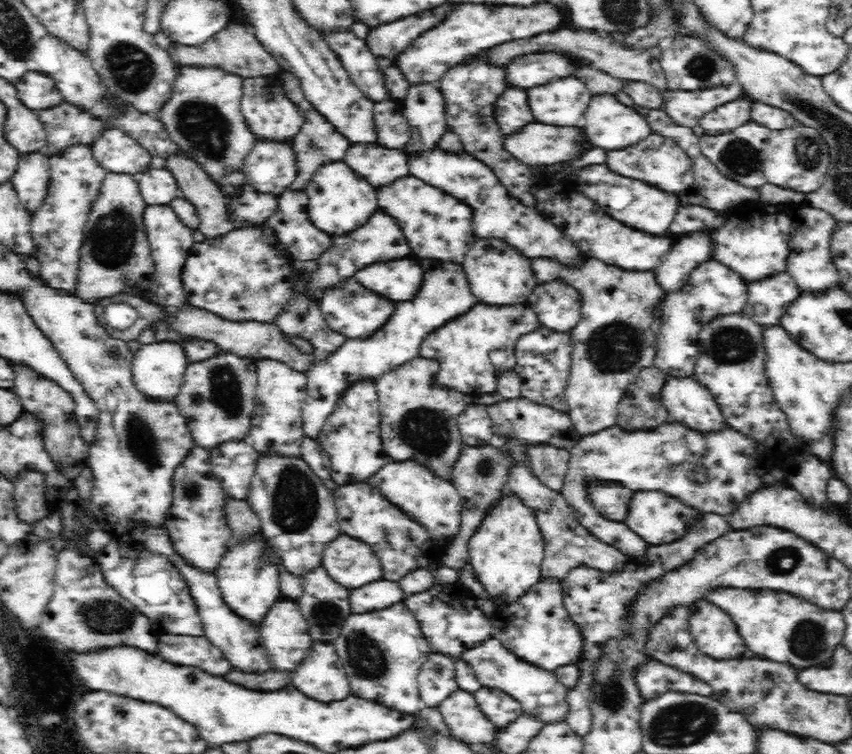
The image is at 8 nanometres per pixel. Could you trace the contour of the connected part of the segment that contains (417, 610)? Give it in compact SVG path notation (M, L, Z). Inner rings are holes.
M435 582L428 590L406 598L404 604L418 618L418 622L422 626L422 633L430 643L430 652L434 651L458 659L464 649L477 642L493 638L494 617L488 618L478 608L476 598L473 598L473 594L460 582Z

